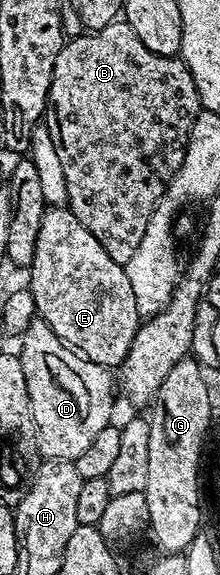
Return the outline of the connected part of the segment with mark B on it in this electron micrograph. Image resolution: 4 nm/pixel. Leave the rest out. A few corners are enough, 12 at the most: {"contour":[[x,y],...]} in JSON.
{"contour":[[124,20],[68,39],[43,122],[124,267],[202,109]]}

